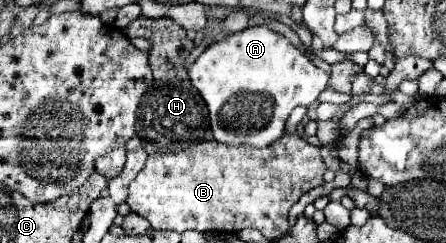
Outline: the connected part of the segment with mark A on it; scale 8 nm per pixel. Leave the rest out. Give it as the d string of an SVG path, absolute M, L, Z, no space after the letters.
M247 27L221 41L215 41L205 53L195 59L193 65L189 65L187 73L191 85L207 103L213 137L221 143L249 143L255 147L265 147L277 141L285 131L285 121L291 115L293 107L309 107L313 101L317 101L329 79L329 75L323 69L315 67L293 43L289 43L281 33L269 27Z

